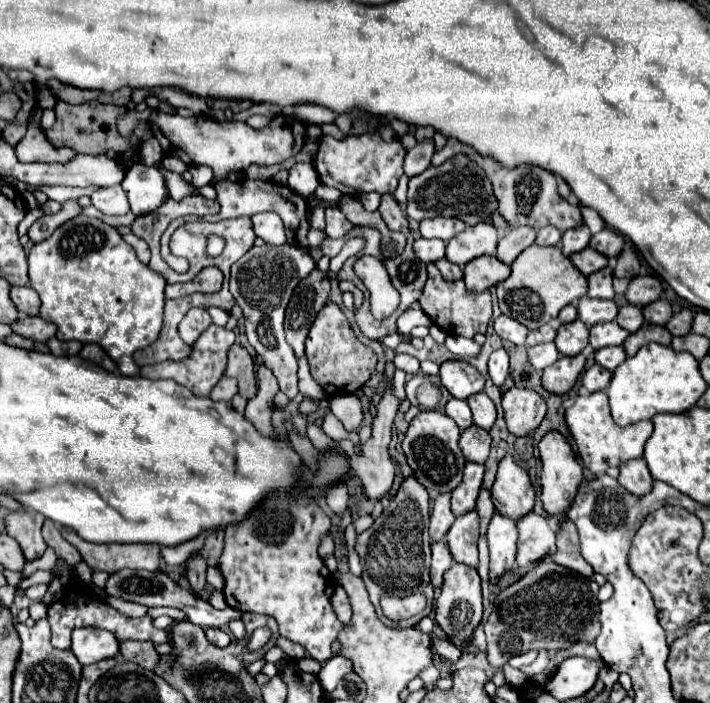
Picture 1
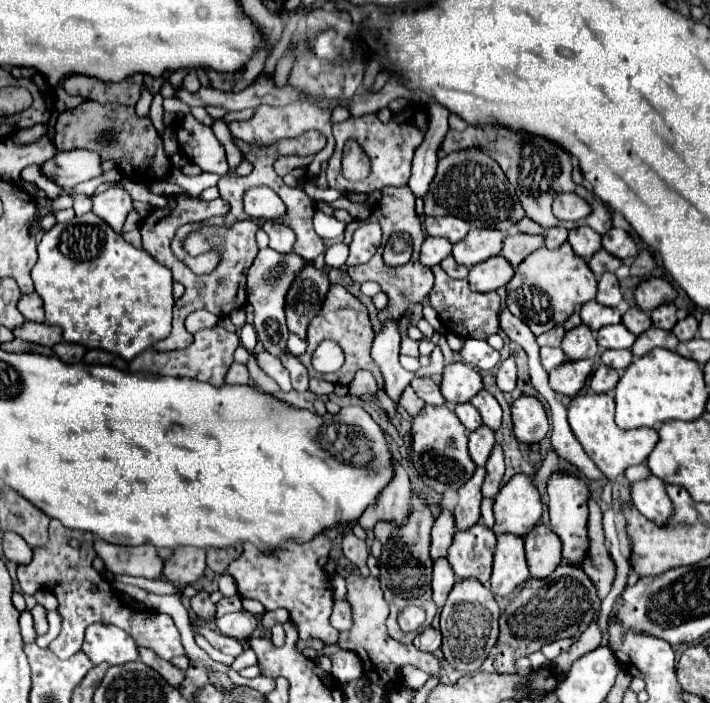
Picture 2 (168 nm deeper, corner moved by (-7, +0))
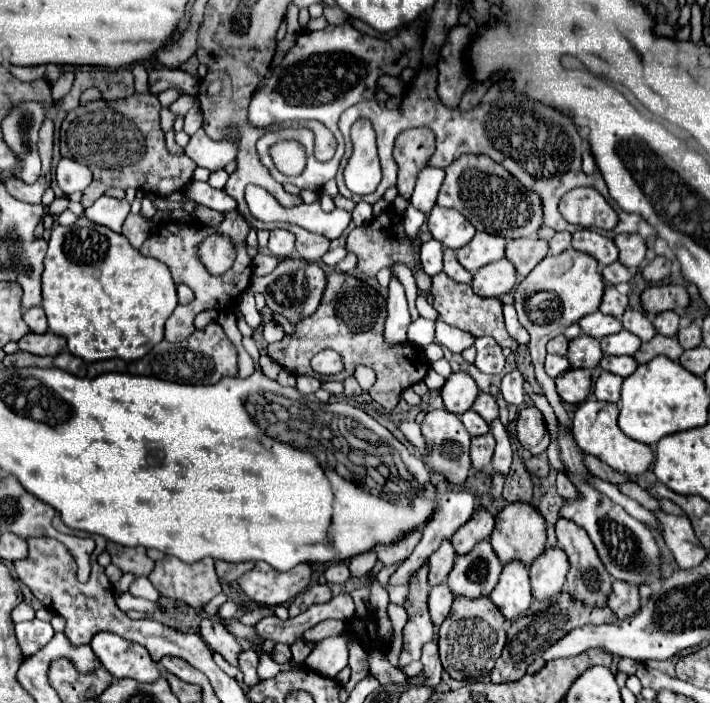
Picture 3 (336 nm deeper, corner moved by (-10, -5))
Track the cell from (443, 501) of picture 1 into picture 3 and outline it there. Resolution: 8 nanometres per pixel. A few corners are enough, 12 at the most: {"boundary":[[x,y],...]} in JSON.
{"boundary":[[450,540],[428,560],[430,584],[446,582],[452,570],[456,550]]}

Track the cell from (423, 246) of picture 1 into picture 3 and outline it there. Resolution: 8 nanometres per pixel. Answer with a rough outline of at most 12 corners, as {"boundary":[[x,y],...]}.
{"boundary":[[436,240],[422,244],[420,258],[428,276],[442,272],[444,248]]}

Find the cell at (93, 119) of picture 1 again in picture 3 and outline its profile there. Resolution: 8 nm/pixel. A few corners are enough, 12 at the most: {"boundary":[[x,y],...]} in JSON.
{"boundary":[[160,102],[68,112],[60,154],[94,174],[86,208],[108,186],[168,196],[196,168],[166,150]]}

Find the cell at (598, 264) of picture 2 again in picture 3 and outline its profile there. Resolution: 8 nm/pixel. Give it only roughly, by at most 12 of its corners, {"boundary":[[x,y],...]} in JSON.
{"boundary":[[624,264],[602,268],[604,282],[616,286],[632,278]]}

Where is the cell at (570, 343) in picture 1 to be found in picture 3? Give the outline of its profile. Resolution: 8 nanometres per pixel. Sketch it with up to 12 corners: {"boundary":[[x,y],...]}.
{"boundary":[[582,334],[570,340],[572,368],[596,368],[602,358],[598,340]]}

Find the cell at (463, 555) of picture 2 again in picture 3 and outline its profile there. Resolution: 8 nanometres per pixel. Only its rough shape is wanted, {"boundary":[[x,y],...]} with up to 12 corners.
{"boundary":[[488,540],[456,558],[454,594],[488,596],[502,562]]}

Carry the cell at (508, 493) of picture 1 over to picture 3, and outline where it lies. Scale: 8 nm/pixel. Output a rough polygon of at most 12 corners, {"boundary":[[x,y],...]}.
{"boundary":[[510,502],[490,536],[502,564],[544,552],[546,520],[536,506]]}

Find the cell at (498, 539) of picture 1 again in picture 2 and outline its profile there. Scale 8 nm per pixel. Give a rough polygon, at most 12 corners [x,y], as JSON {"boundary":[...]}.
{"boundary":[[499,535],[491,591],[507,597],[529,581],[523,539]]}

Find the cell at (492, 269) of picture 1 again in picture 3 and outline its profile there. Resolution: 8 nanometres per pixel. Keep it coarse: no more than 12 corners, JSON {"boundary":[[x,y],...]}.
{"boundary":[[506,258],[486,264],[472,278],[484,298],[502,296],[516,284]]}

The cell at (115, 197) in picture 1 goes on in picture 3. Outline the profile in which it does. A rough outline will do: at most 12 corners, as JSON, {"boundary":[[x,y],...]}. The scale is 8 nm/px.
{"boundary":[[100,196],[86,218],[114,232],[130,212],[126,200]]}

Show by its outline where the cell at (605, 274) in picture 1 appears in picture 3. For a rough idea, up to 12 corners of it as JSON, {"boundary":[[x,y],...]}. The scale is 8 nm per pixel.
{"boundary":[[616,286],[604,290],[600,312],[620,318],[628,298]]}

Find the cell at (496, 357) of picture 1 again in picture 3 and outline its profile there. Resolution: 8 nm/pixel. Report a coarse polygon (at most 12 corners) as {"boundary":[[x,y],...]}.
{"boundary":[[518,368],[502,378],[500,392],[508,404],[524,402],[524,378]]}

